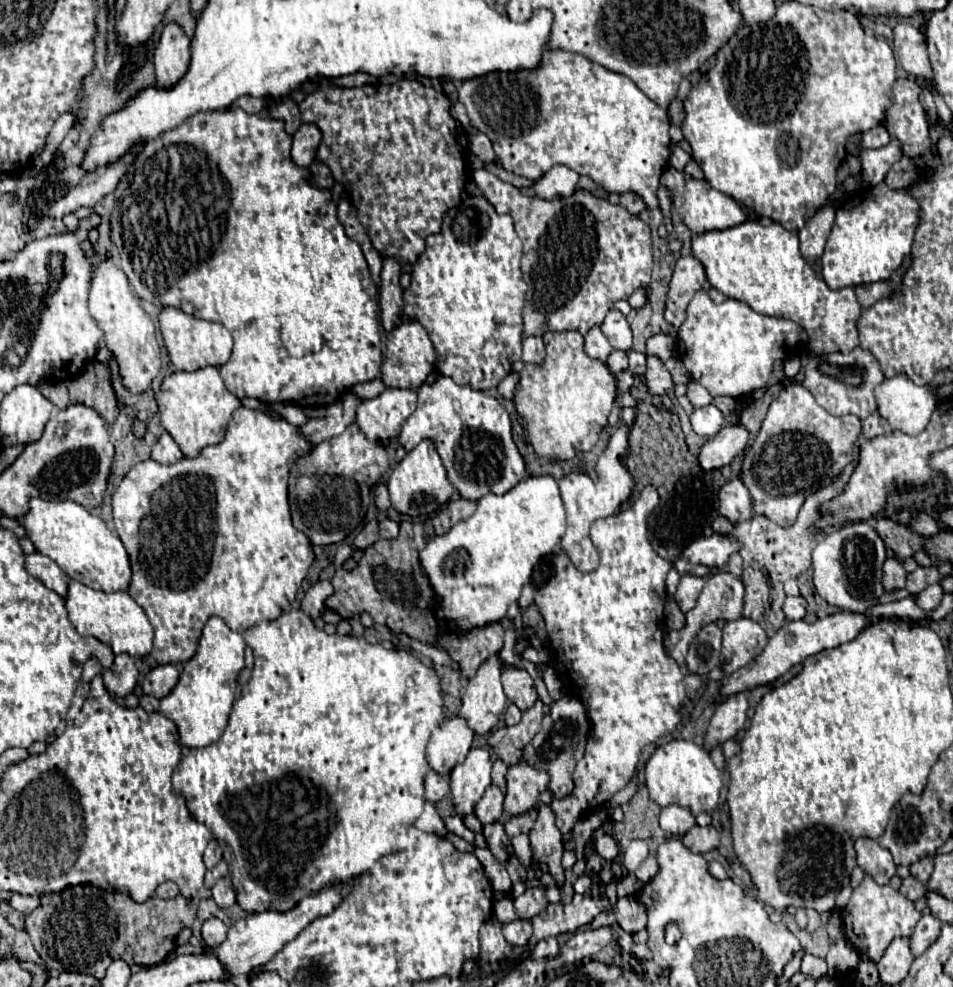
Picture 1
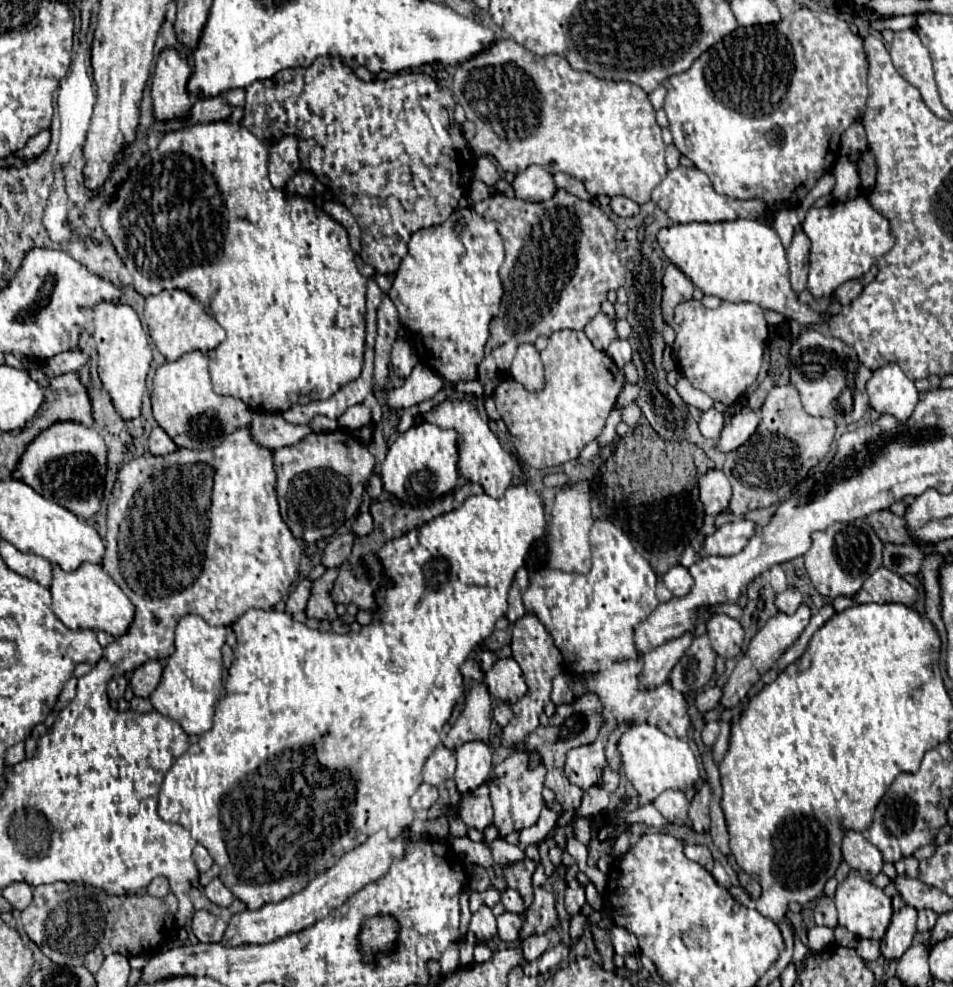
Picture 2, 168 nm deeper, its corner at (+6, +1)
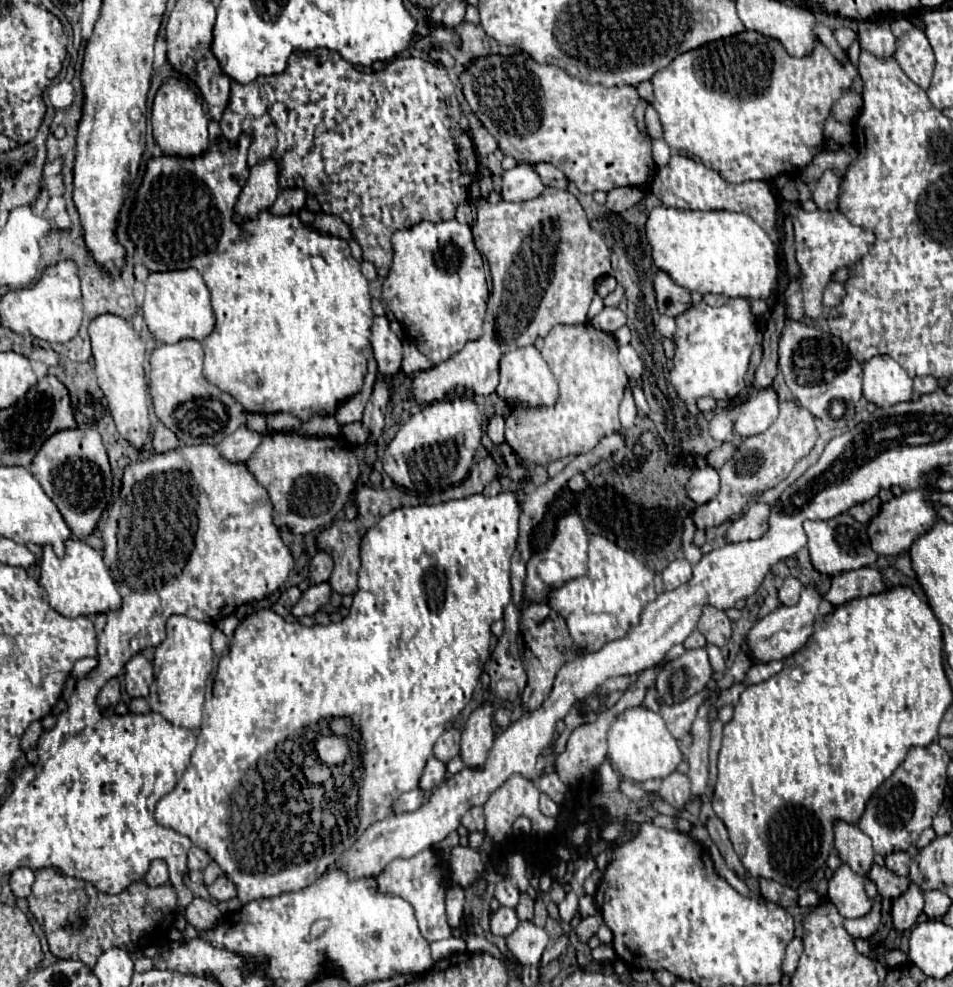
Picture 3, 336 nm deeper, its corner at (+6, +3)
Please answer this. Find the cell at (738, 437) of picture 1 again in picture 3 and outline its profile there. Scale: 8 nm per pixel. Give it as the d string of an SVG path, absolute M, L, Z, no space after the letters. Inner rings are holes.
M773 387L757 391L739 409L739 419L735 421L735 433L741 437L751 437L763 433L779 415L779 397Z

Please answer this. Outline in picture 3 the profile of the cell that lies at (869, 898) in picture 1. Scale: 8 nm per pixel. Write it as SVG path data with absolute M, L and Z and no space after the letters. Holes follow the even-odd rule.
M841 863L833 877L829 879L827 897L847 919L867 915L873 905L873 901L865 893L865 877L855 873L845 863Z

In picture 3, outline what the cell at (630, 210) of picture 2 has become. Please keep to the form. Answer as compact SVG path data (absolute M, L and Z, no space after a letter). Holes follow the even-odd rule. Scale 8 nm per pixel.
M615 187L607 193L605 207L615 213L621 213L621 211L637 205L643 199L643 195L645 193L639 187Z

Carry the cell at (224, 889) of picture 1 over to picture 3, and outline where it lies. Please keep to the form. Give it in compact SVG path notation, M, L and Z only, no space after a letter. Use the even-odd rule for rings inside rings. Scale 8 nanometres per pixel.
M219 877L215 883L211 883L207 887L209 895L217 901L229 901L233 897L237 897L237 891L235 891L235 885L227 879L227 877Z

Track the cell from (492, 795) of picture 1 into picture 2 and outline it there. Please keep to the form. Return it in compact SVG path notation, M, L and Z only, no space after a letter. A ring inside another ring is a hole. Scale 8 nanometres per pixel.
M483 783L473 793L465 793L461 799L461 819L467 827L475 827L483 831L493 823L493 807L489 799L489 785Z

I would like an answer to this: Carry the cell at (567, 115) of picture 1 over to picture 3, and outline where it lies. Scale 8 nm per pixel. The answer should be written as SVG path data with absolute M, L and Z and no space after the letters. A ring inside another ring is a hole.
M523 53L513 57L489 55L475 59L473 65L463 71L461 85L471 111L495 137L505 155L531 165L551 163L561 169L581 193L611 191L613 187L625 185L645 189L645 185L653 179L653 171L657 171L651 159L651 137L643 137L633 119L633 109L639 103L639 93L635 87L603 87L583 83L569 77L563 69L555 65L539 65Z

